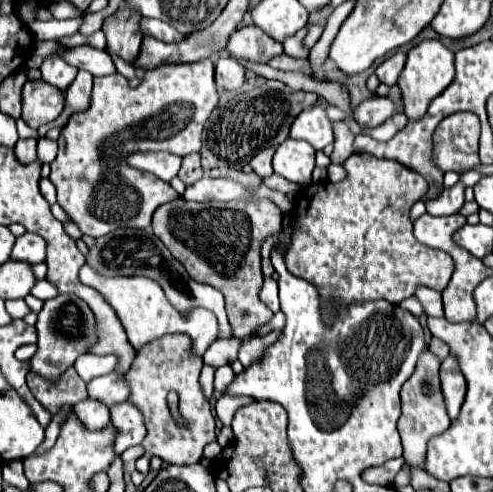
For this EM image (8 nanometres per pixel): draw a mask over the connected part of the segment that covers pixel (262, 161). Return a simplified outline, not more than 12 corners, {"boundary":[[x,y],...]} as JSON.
{"boundary":[[263,149],[251,159],[253,171],[265,179],[273,173],[275,149]]}

